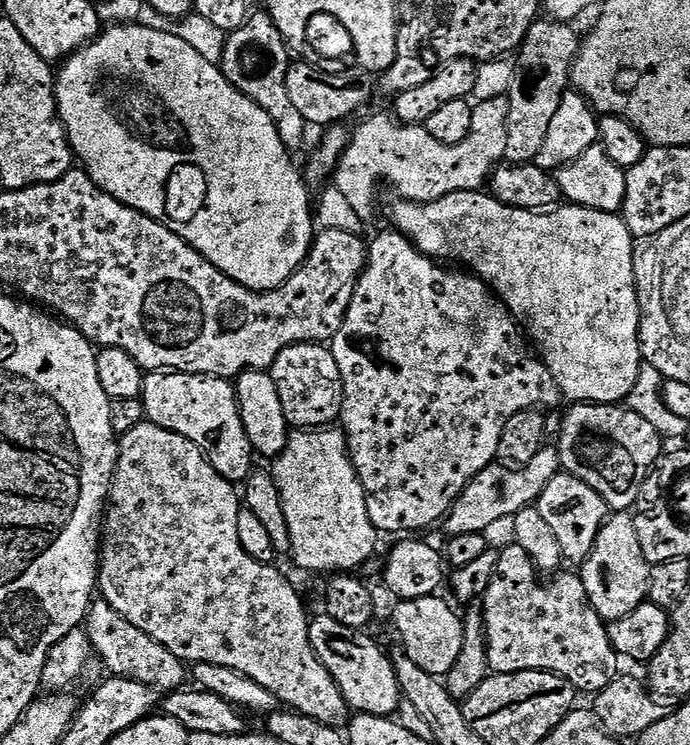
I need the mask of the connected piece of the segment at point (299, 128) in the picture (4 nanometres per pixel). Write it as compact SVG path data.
M257 10L249 16L247 22L227 33L220 68L241 94L253 100L274 122L278 138L282 138L285 149L300 148L304 144L306 125L302 114L298 114L294 102L286 94L286 74L290 63L290 49L284 43L282 34L267 11Z

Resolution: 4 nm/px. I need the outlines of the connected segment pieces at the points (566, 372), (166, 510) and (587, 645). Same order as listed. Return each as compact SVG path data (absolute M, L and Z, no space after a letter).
M481 190L478 192L455 192L454 194L446 194L437 200L431 200L428 204L419 204L416 200L405 200L396 198L396 201L388 208L388 216L392 219L391 227L398 231L408 240L415 244L419 252L425 256L431 256L440 262L448 262L444 260L457 260L457 265L463 266L465 269L471 270L475 275L479 276L485 284L489 285L493 292L496 293L499 299L503 300L504 307L512 313L513 317L522 325L523 331L530 337L531 343L538 349L539 355L542 357L544 364L550 370L550 374L554 378L554 382L560 387L561 397L568 402L583 402L586 404L620 404L632 392L632 387L636 384L636 379L640 376L640 368L642 369L642 357L640 355L640 303L638 302L638 294L636 293L636 258L634 255L634 237L628 232L628 227L625 226L623 219L619 215L611 212L599 212L598 210L590 210L589 208L578 208L575 206L560 206L555 210L530 212L527 208L511 208L502 202L498 202L496 197L489 194L487 191Z
M145 422L134 426L134 430L130 430L130 434L119 437L116 471L112 474L106 511L102 516L102 535L98 540L100 553L99 595L115 612L122 614L122 618L126 618L126 622L130 622L130 626L138 626L138 630L142 630L150 638L154 638L154 642L166 646L166 650L170 650L170 654L174 654L189 665L217 664L226 666L230 670L238 670L242 675L258 682L258 686L270 690L270 694L274 694L277 701L291 711L306 714L318 722L343 725L343 720L345 719L345 723L349 719L350 709L342 698L334 678L330 678L326 666L322 666L322 662L316 657L310 646L310 634L308 633L310 615L308 616L307 610L304 609L304 600L296 593L295 586L276 569L276 566L258 562L254 558L250 558L250 554L246 554L246 550L242 550L242 542L238 542L238 514L241 507L242 500L237 489L229 480L222 478L222 474L218 474L218 470L214 470L214 466L210 466L210 462L200 448L194 446L194 442L182 438L182 434L159 428L156 424Z
M509 543L509 548L499 549L500 557L492 575L490 586L482 597L484 632L488 635L488 667L496 674L515 672L555 672L569 680L581 693L595 694L616 679L618 657L608 637L608 624L590 606L586 586L579 575L561 571L553 575L549 584L536 581L538 569L525 548Z

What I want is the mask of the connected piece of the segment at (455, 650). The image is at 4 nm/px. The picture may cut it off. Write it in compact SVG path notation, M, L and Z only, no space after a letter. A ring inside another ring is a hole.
M434 595L417 600L400 600L392 612L392 624L404 643L403 655L410 657L414 666L426 670L426 674L444 678L447 677L450 666L458 662L464 641L464 626L458 612L456 616L457 609L447 599L440 599L439 595Z

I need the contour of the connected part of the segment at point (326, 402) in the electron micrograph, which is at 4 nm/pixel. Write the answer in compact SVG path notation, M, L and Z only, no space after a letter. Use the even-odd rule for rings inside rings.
M292 344L282 350L278 358L274 358L270 371L274 386L278 386L282 414L286 414L293 429L324 430L340 420L340 409L344 406L344 387L331 347L324 344Z

